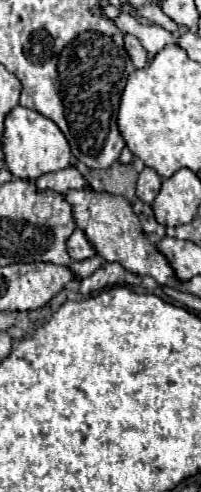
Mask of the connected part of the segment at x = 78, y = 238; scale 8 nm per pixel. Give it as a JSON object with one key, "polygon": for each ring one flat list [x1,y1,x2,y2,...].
{"polygon":[[75,229,73,235,69,237,69,241,67,241,67,253,69,253,69,257,73,261,83,261,83,259,95,255,91,243,85,239,85,235,83,235,81,229]]}

